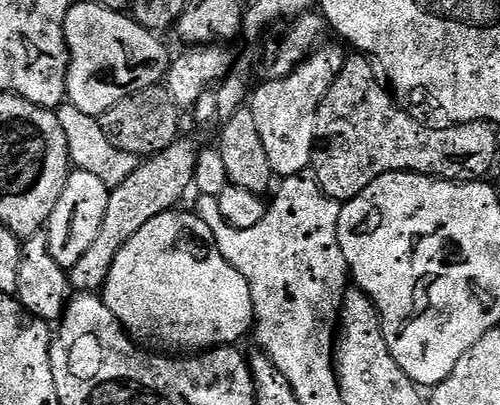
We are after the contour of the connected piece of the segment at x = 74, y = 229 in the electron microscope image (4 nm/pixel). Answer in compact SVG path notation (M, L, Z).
M70 170L69 180L63 189L63 197L55 205L47 224L49 248L51 257L63 268L70 268L91 249L91 241L95 241L99 233L99 225L103 225L103 213L107 213L107 201L111 188L103 185L95 173L86 171Z

